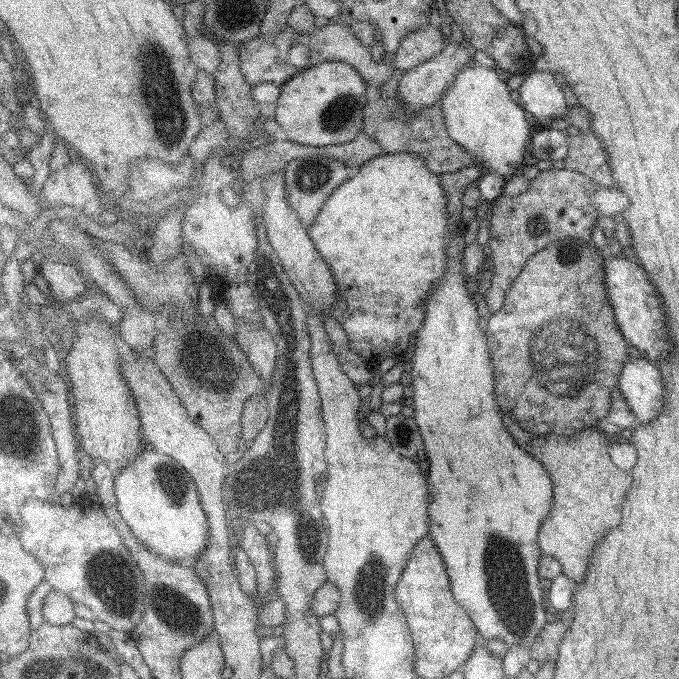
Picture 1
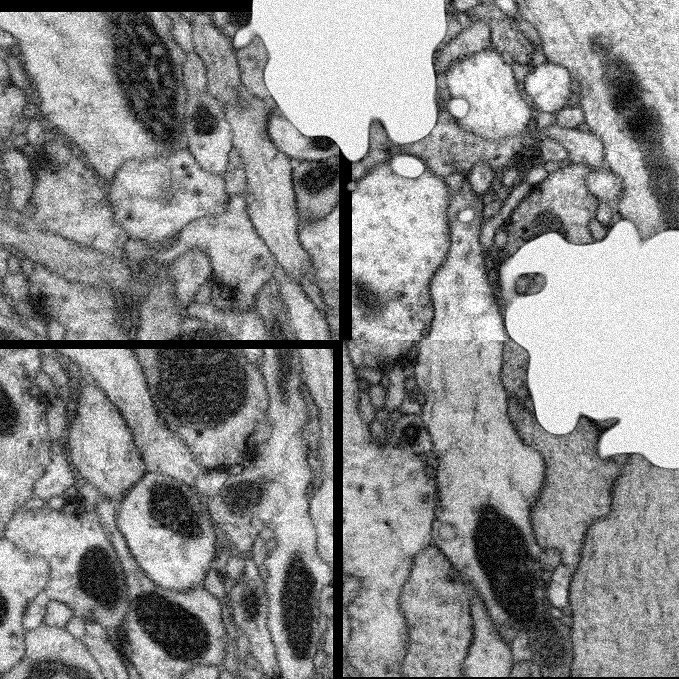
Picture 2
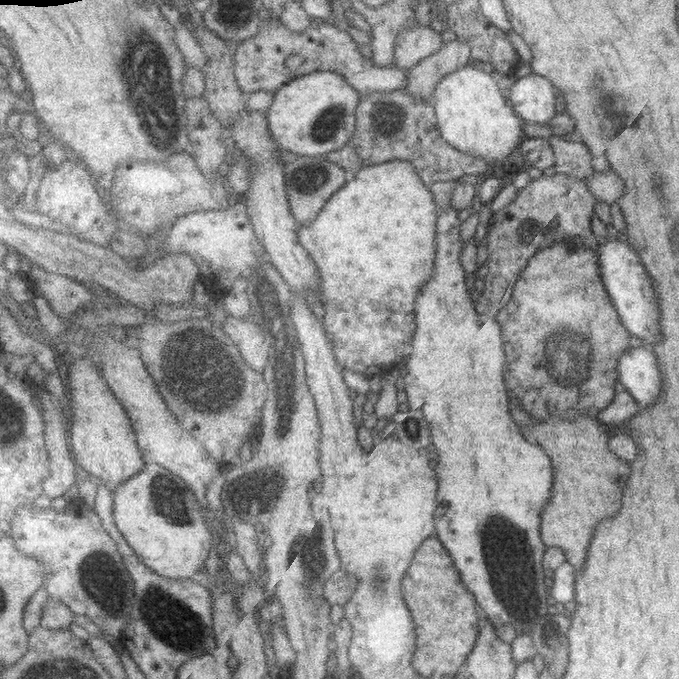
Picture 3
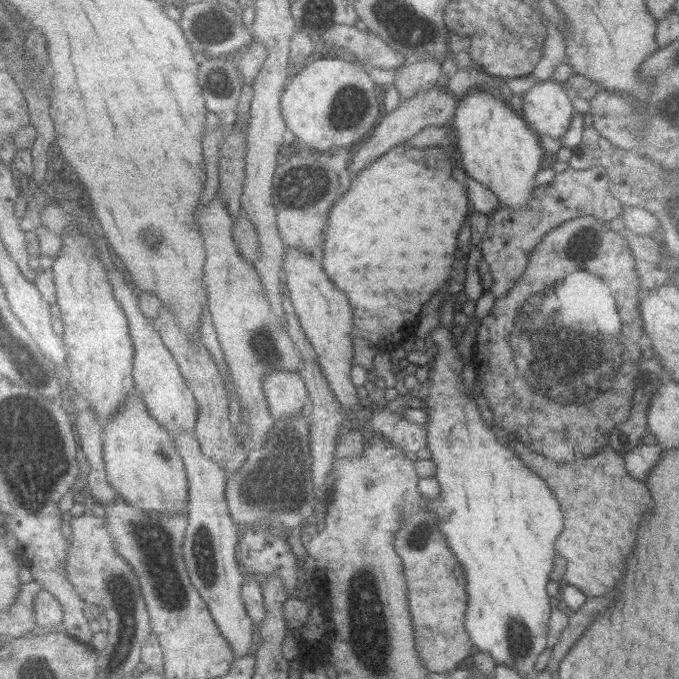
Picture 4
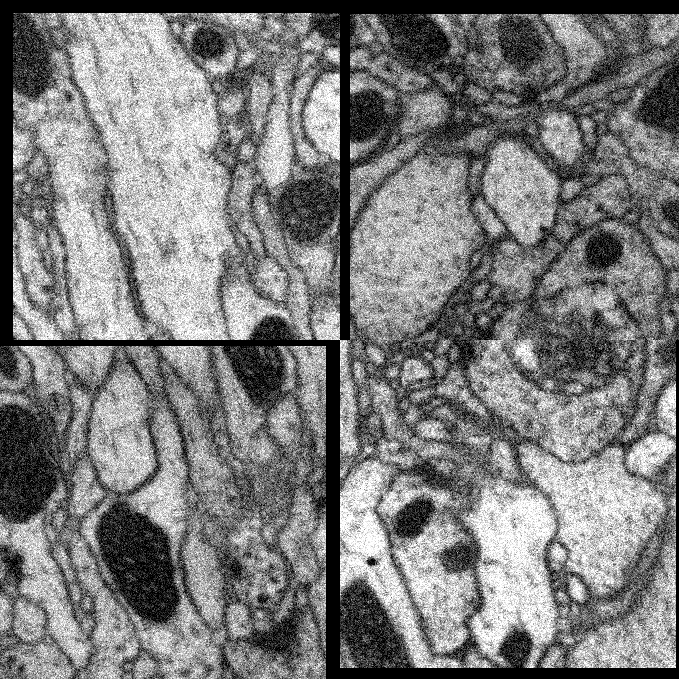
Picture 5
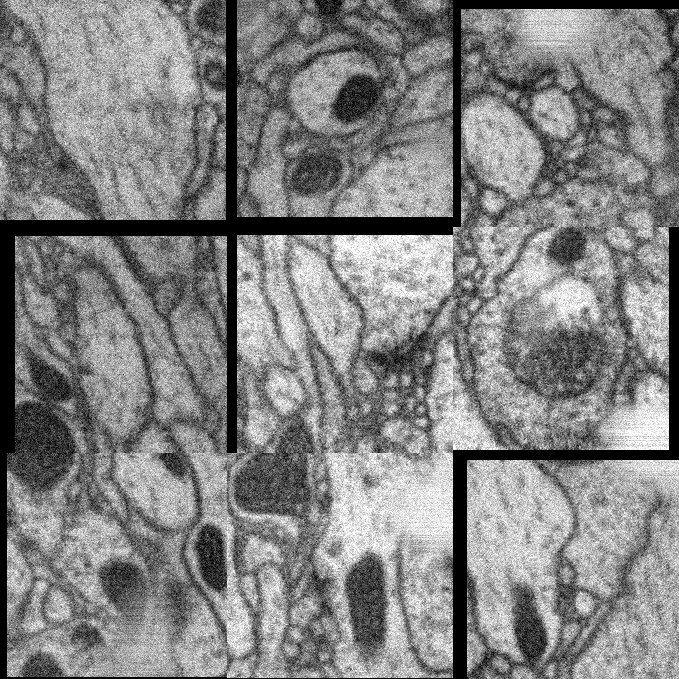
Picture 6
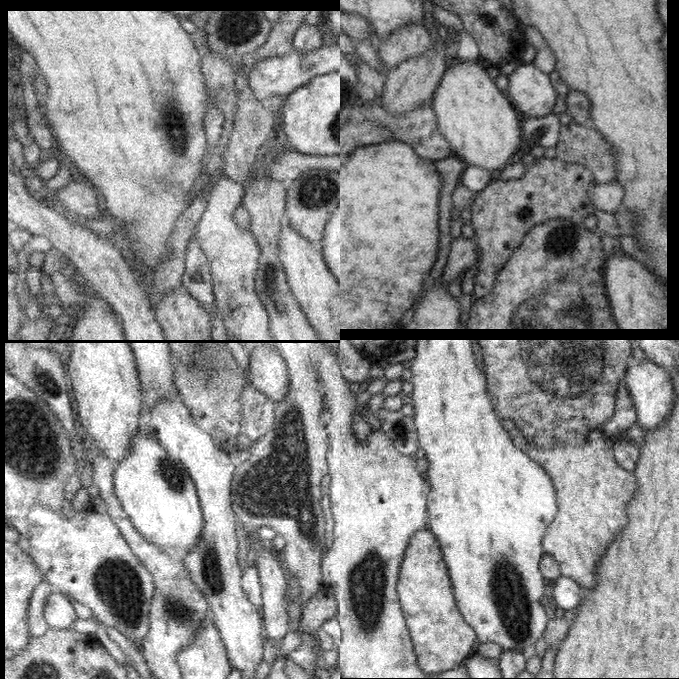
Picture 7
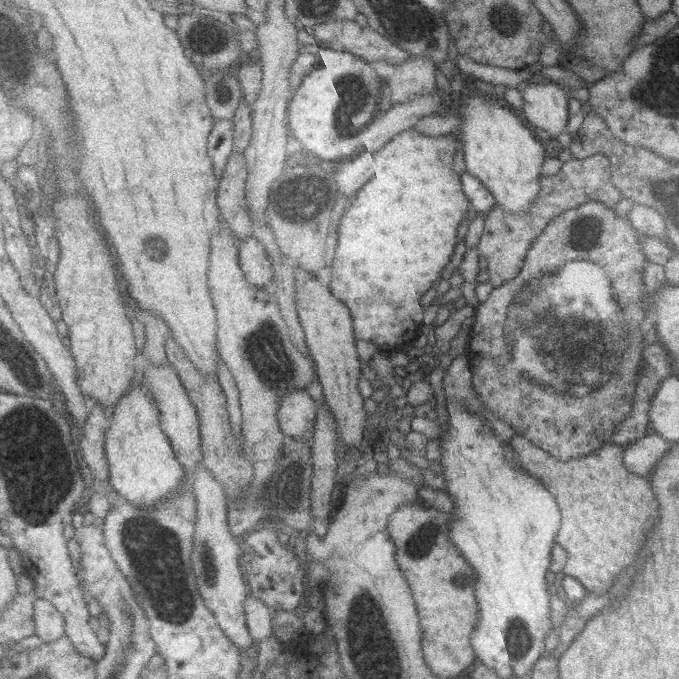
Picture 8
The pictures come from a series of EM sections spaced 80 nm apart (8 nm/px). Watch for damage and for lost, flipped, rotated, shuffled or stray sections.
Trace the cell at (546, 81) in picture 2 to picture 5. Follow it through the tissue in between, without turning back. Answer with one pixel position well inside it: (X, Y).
(561, 132)

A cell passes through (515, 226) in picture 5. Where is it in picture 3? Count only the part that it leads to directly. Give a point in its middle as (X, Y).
(473, 115)

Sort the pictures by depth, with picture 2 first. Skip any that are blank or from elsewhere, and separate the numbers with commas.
2, 3, 1, 7, 6, 4, 8, 5

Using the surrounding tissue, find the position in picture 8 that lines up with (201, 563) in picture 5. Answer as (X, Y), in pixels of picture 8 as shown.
(218, 566)

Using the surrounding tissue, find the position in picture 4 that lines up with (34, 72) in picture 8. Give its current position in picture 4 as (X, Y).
(31, 63)

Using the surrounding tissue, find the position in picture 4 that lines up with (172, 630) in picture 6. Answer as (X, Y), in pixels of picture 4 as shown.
(165, 632)

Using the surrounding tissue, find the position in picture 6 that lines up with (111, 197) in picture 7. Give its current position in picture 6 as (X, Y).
(103, 180)

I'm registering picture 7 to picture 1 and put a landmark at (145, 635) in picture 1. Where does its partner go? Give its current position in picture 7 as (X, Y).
(149, 638)

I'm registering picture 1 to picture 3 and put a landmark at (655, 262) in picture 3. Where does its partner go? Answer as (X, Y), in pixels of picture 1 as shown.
(649, 269)

